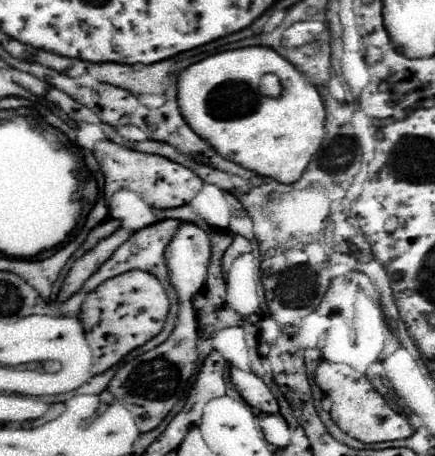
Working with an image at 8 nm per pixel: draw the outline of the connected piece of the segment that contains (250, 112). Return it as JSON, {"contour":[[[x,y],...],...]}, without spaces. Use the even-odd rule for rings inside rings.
{"contour":[[[269,47],[221,51],[187,67],[177,79],[177,101],[187,125],[221,157],[279,183],[295,183],[301,177],[325,133],[321,95]],[[265,73],[279,77],[283,91],[277,99],[259,93],[259,79]]]}

